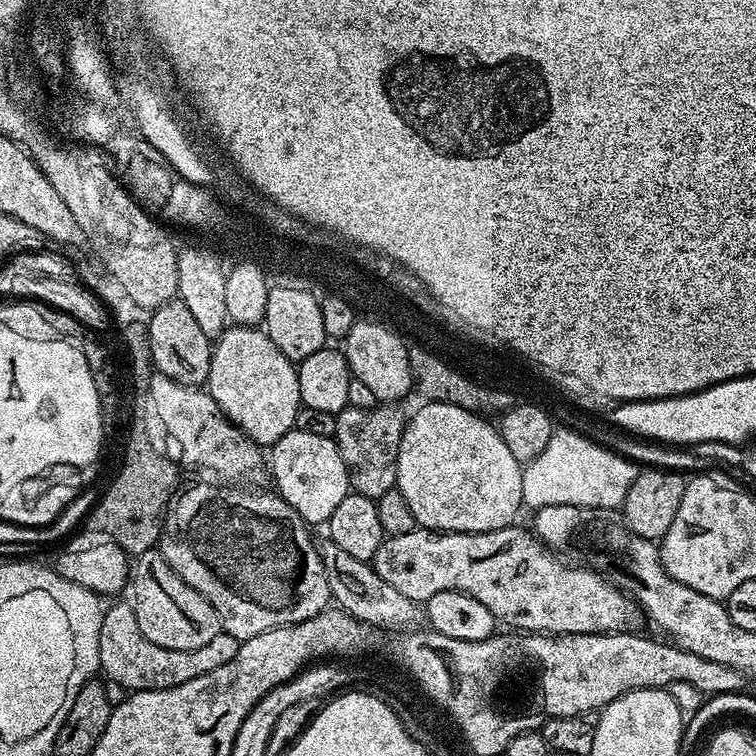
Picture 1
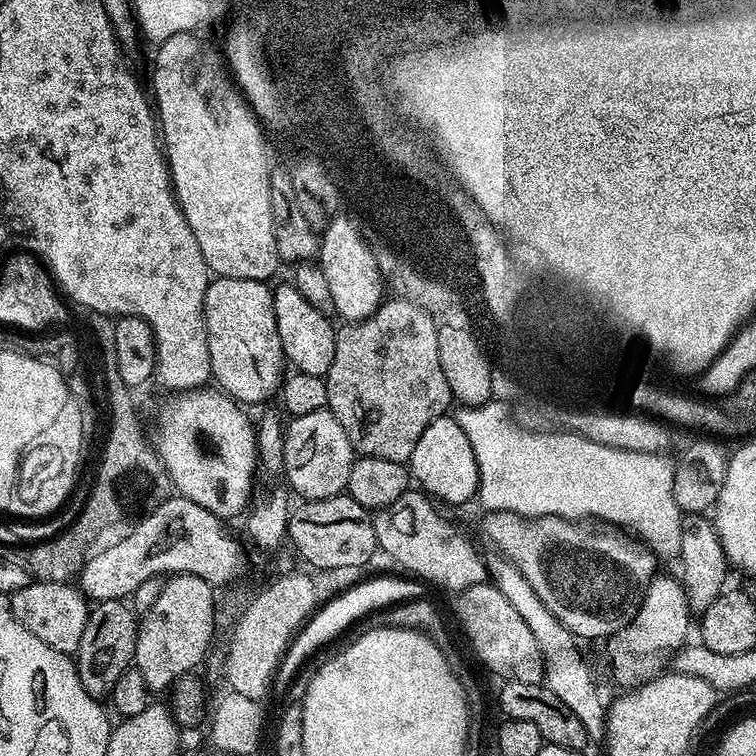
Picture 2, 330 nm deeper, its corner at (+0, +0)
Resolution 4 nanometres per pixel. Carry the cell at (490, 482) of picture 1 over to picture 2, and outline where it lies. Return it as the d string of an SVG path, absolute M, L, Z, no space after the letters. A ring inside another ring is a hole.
M451 415L439 416L418 438L418 446L414 446L414 454L410 461L410 476L416 480L421 489L429 497L437 501L445 500L448 504L464 504L477 495L480 486L478 464L474 458L474 450L470 440L462 431L462 426Z

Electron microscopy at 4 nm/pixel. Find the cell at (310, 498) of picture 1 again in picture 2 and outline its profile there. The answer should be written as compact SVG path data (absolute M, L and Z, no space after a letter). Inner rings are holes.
M327 408L314 410L314 414L302 414L291 417L284 429L284 471L283 479L288 479L287 487L300 495L304 500L325 500L331 496L339 496L347 489L350 478L350 466L354 459L352 443L346 438L346 430L334 418L334 414Z

